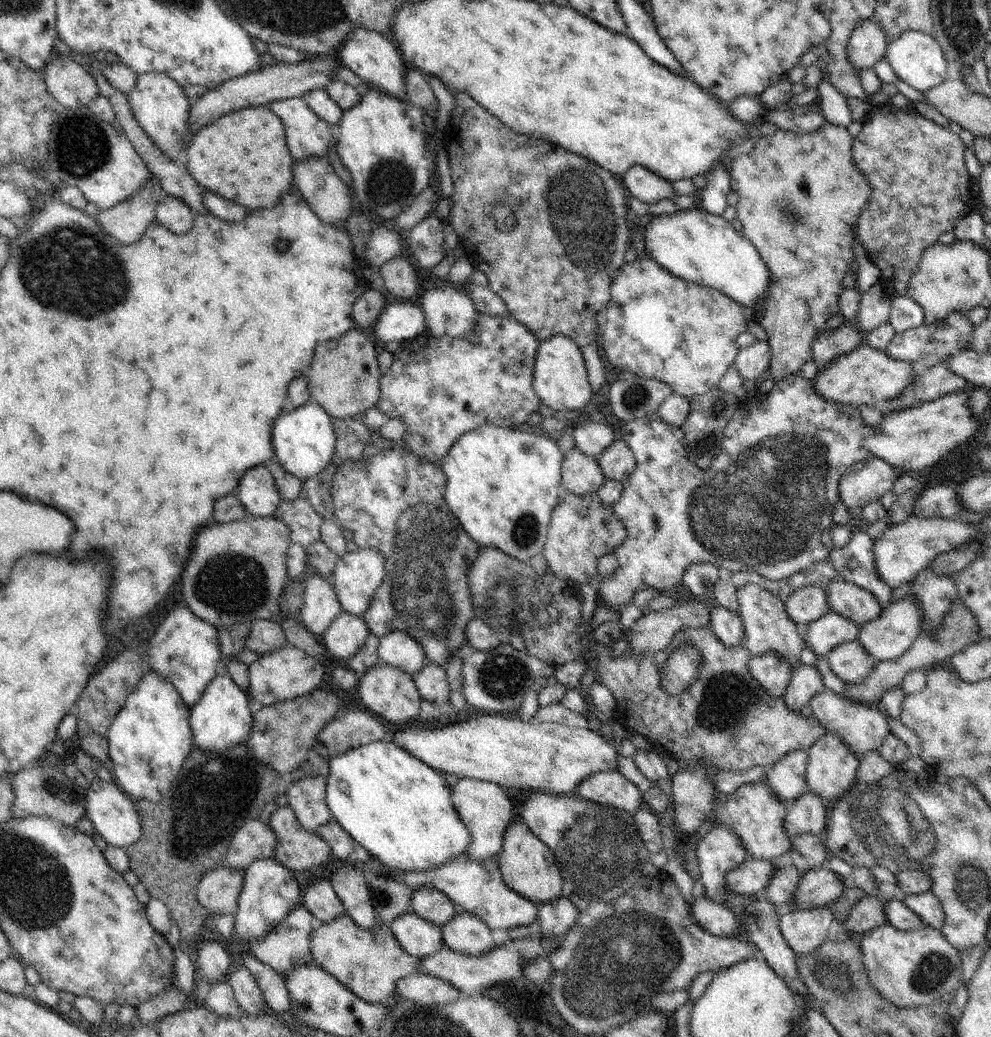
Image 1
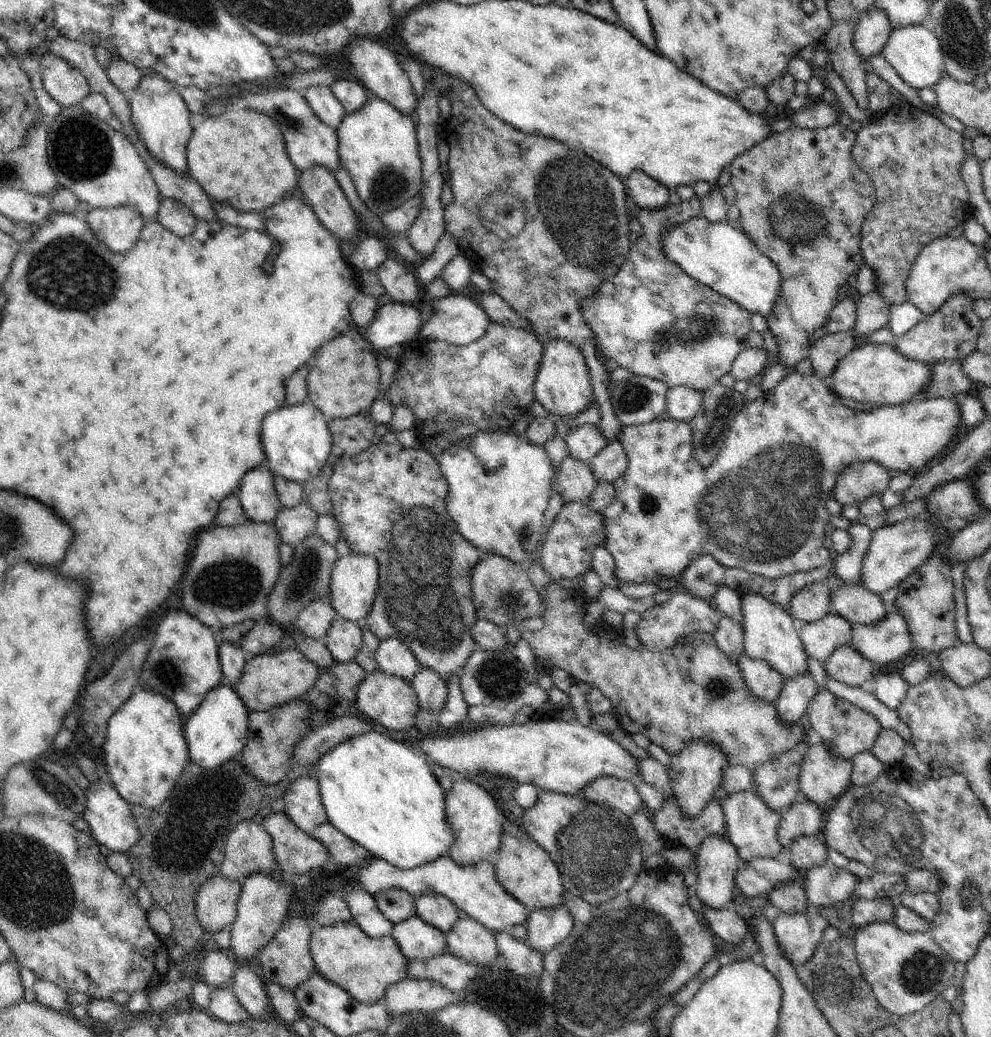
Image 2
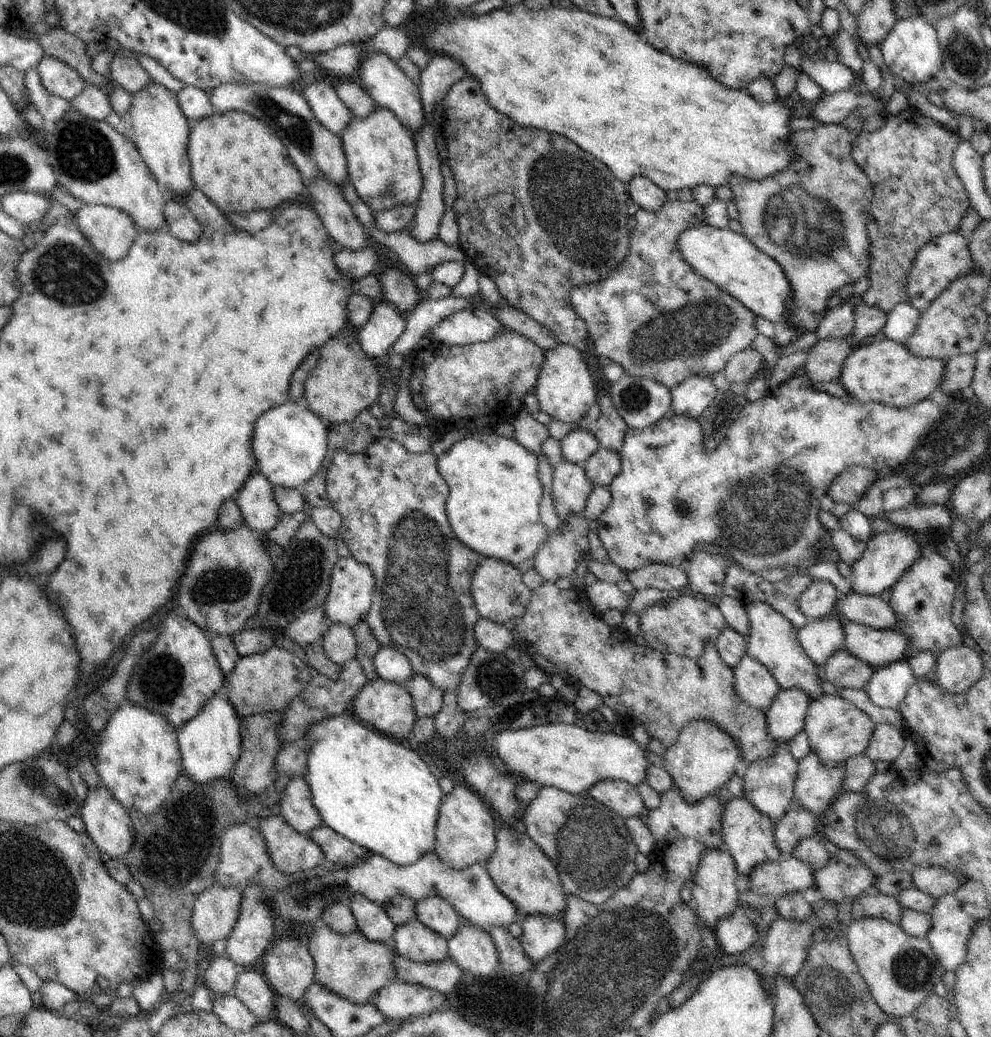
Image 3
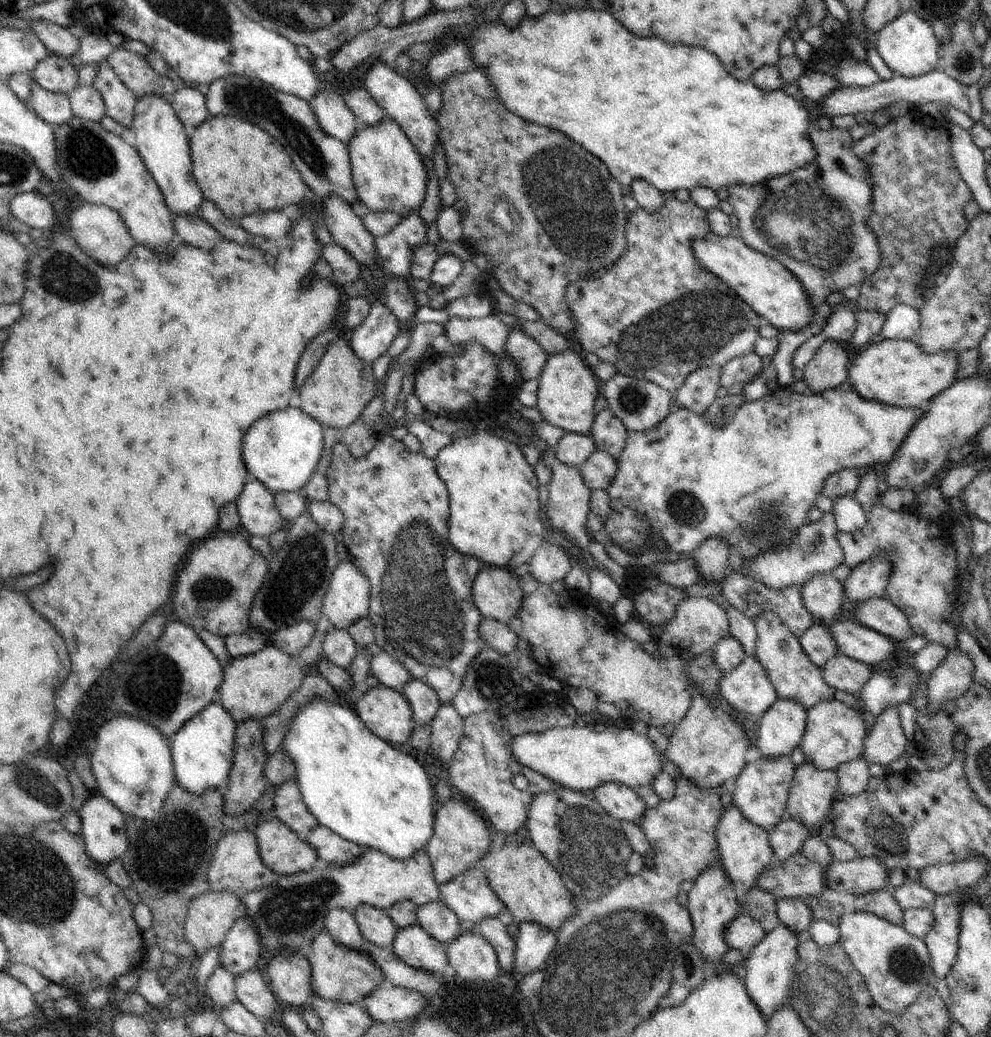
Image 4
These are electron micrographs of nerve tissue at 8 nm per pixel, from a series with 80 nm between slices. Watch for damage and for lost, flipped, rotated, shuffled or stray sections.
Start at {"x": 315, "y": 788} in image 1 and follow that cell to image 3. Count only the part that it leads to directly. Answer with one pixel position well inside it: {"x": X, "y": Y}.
{"x": 297, "y": 806}

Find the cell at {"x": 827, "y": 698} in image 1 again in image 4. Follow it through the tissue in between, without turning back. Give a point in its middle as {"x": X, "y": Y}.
{"x": 835, "y": 733}

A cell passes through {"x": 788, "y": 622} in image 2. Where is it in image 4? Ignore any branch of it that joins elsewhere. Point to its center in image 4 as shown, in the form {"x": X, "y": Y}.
{"x": 795, "y": 676}

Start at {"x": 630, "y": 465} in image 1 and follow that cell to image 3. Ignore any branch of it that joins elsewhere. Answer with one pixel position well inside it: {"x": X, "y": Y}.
{"x": 605, "y": 465}

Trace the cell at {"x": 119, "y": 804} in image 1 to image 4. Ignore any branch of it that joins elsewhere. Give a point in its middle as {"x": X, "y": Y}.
{"x": 104, "y": 830}

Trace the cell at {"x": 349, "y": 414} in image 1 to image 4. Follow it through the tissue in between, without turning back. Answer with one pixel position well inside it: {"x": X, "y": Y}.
{"x": 342, "y": 386}

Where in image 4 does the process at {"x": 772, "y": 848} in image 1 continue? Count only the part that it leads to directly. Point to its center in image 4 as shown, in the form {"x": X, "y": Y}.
{"x": 745, "y": 850}

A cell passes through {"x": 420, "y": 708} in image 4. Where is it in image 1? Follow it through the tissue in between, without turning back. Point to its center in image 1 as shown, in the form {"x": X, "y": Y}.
{"x": 433, "y": 682}

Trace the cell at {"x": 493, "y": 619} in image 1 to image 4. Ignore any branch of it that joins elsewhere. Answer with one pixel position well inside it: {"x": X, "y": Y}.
{"x": 496, "y": 591}

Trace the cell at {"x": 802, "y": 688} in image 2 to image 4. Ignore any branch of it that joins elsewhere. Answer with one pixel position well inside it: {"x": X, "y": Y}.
{"x": 781, "y": 728}

